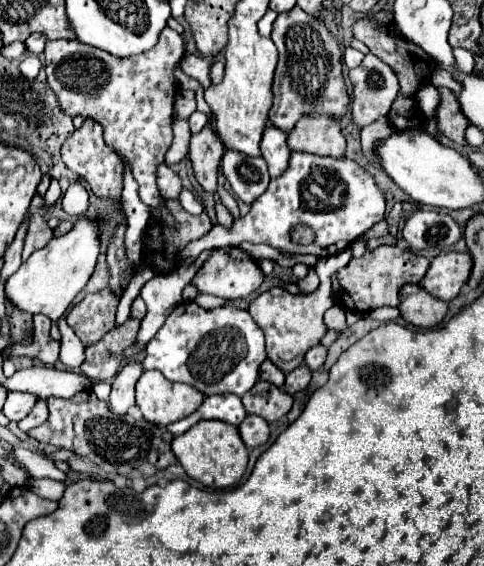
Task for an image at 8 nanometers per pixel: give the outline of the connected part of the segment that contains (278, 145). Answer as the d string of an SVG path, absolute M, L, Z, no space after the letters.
M269 125L263 131L263 139L261 139L261 153L263 159L269 165L269 173L271 177L281 175L287 165L289 165L289 147L287 147L287 133L283 133L281 129L275 129L273 125Z

